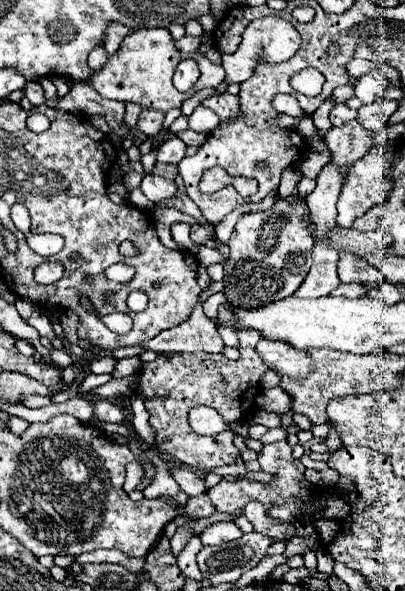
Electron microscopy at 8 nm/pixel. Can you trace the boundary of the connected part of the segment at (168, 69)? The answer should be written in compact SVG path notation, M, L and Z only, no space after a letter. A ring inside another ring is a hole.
M153 28L153 30L133 30L125 36L121 48L117 50L115 56L109 56L107 66L101 72L93 72L91 76L91 86L103 96L111 100L121 100L121 102L135 102L143 108L155 108L155 110L171 110L171 108L181 108L183 100L191 98L195 92L203 88L217 88L225 78L225 70L219 64L213 64L209 58L203 54L183 54L175 48L173 38L167 28ZM193 58L199 64L201 78L193 86L193 90L181 94L171 78L181 60Z

